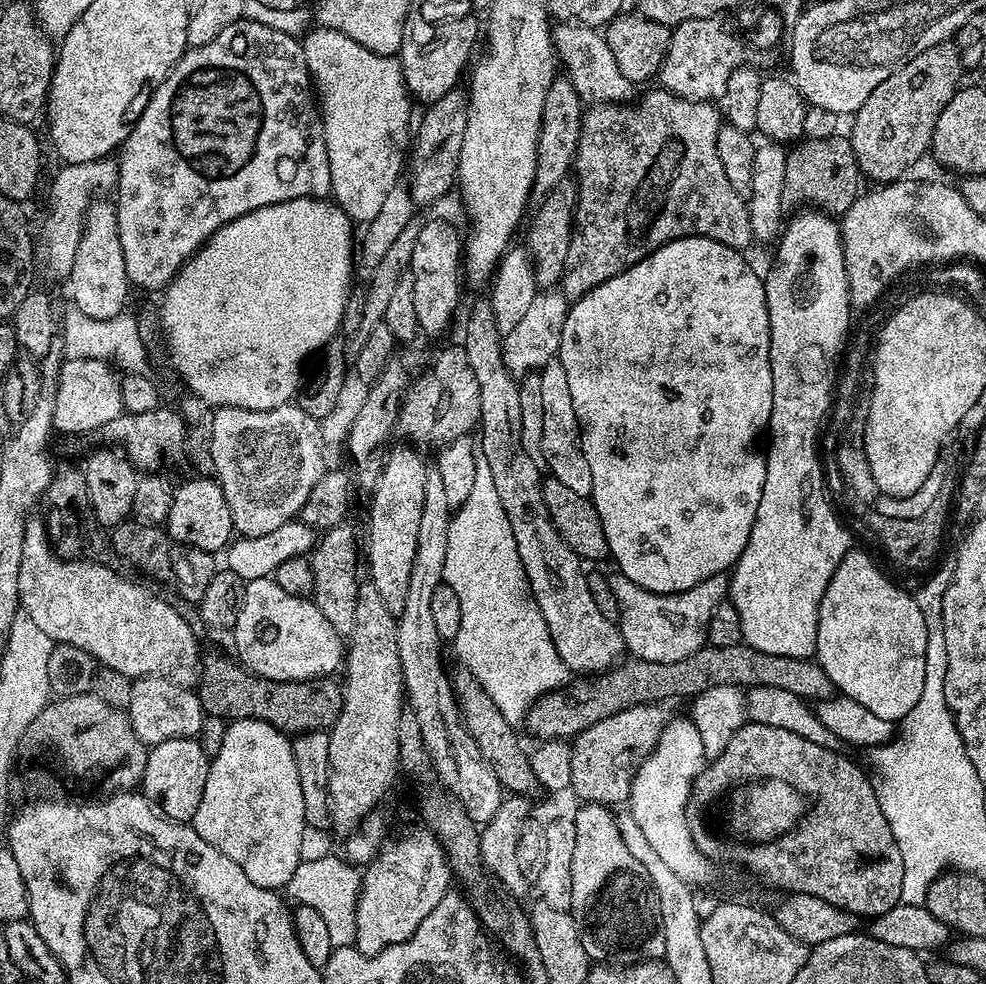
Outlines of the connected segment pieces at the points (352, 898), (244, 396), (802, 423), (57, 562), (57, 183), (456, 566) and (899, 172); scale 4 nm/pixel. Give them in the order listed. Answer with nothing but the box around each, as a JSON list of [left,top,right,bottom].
[[284,854,363,947],[158,196,354,410],[730,210,854,660],[18,514,202,689],[38,158,118,278],[443,451,570,726],[850,42,962,184]]

